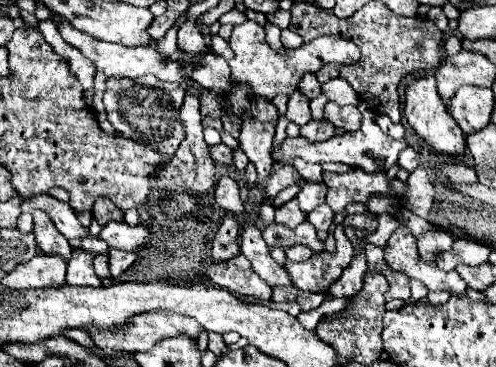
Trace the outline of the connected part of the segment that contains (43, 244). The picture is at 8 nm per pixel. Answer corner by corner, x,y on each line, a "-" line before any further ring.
35,211
33,213
33,219
35,219
35,239
37,239
37,245
39,249
45,253
45,255
61,255
63,259
69,261
71,257
71,247
69,247
69,241
53,227
51,219
47,217
47,213
43,211

